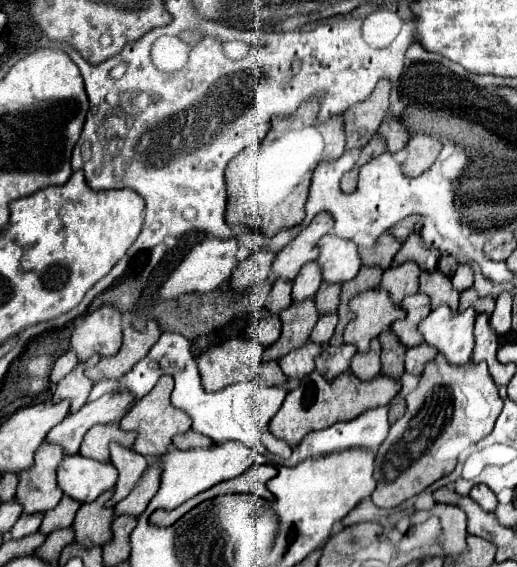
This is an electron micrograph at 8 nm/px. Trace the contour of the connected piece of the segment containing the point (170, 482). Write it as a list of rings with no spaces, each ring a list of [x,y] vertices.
[[[236,442],[184,450],[184,460],[160,460],[160,508],[174,510],[188,498],[230,478],[236,478]]]

